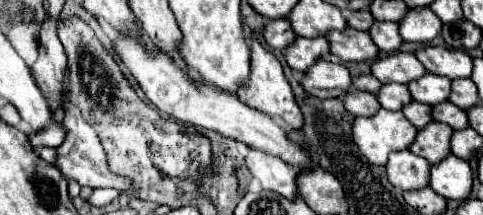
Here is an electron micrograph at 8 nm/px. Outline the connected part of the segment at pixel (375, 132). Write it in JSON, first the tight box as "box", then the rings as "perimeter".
{"box":[352,109,418,165],"perimeter":[[[380,109],[374,117],[358,117],[352,131],[360,153],[372,165],[386,165],[392,151],[408,149],[418,135],[418,129],[402,117],[402,111],[386,109]]]}

